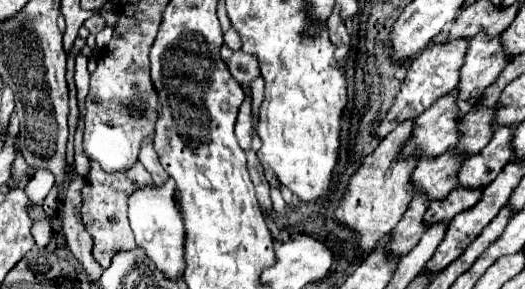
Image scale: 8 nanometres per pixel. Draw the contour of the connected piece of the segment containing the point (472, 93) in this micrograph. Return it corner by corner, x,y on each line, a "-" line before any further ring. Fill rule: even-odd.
479,34
469,40
465,64
461,66
461,80
457,82
459,116
465,116
473,104
477,104
485,88
497,80
507,62
499,36
487,38

